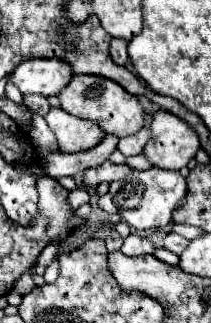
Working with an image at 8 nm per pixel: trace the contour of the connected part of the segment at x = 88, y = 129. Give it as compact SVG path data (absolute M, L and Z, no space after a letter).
M51 107L49 113L45 115L45 121L49 129L55 133L57 147L61 153L77 153L91 149L101 141L101 137L105 137L105 133L99 129L97 123L77 119L65 113L63 109Z

